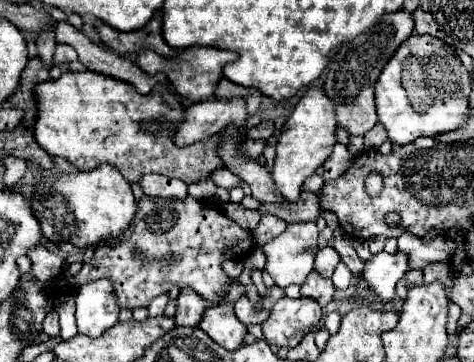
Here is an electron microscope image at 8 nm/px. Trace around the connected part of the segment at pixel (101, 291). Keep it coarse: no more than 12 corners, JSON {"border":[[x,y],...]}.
{"border":[[111,279],[75,293],[77,327],[101,335],[117,323]]}

